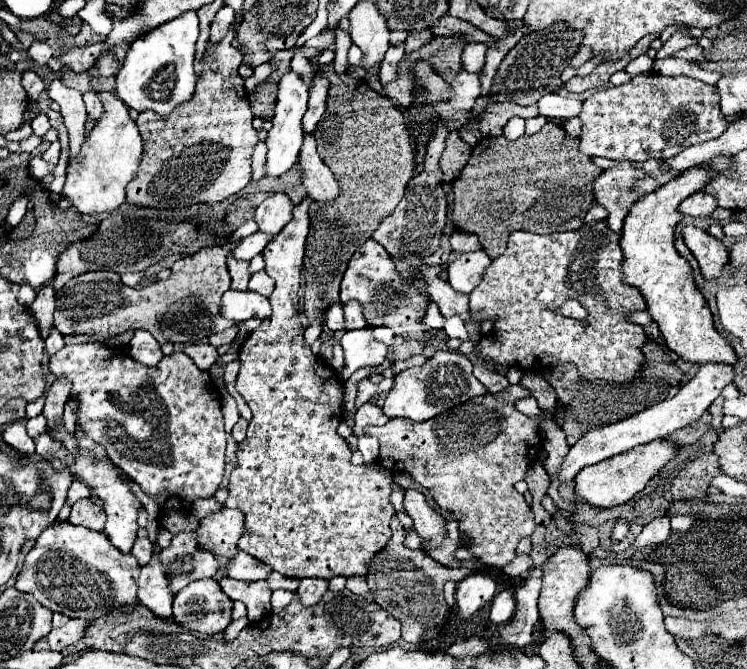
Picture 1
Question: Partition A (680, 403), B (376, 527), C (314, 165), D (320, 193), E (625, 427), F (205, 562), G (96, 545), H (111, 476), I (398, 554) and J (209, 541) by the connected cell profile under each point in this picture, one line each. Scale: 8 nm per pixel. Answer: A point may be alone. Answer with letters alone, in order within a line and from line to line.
A E
B
C D
F
G
H
I
J

